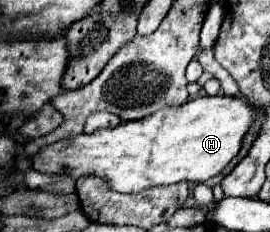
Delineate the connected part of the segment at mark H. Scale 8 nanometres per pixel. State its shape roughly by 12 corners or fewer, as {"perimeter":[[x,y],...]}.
{"perimeter":[[206,95],[32,155],[118,193],[204,183],[254,113]]}

